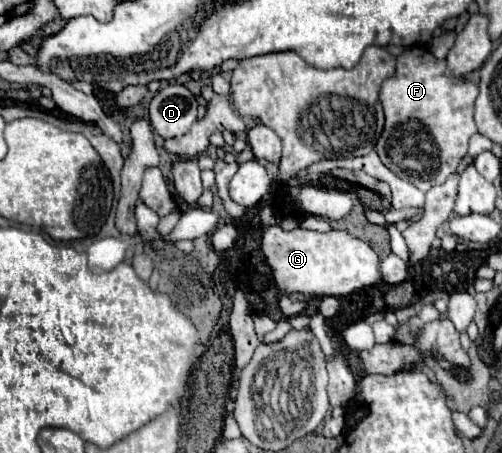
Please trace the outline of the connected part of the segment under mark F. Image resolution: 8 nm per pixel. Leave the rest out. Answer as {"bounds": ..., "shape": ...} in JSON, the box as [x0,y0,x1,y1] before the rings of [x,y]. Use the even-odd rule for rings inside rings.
{"bounds":[375,46,477,192],"shape":[[[425,46],[405,48],[397,58],[395,76],[381,86],[385,130],[375,150],[383,164],[423,192],[443,184],[467,154],[469,138],[477,132],[473,122],[477,94],[475,84],[445,76],[445,62],[437,60]]]}

